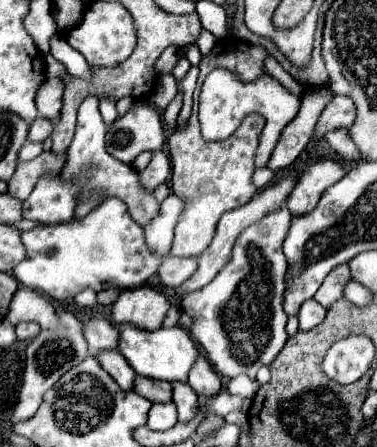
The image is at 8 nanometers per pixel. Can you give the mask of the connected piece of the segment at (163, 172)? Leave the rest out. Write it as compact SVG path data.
M155 152L151 164L139 172L141 182L145 186L149 186L149 190L157 188L161 182L165 182L169 178L171 172L171 164L169 164L169 156L165 152Z

